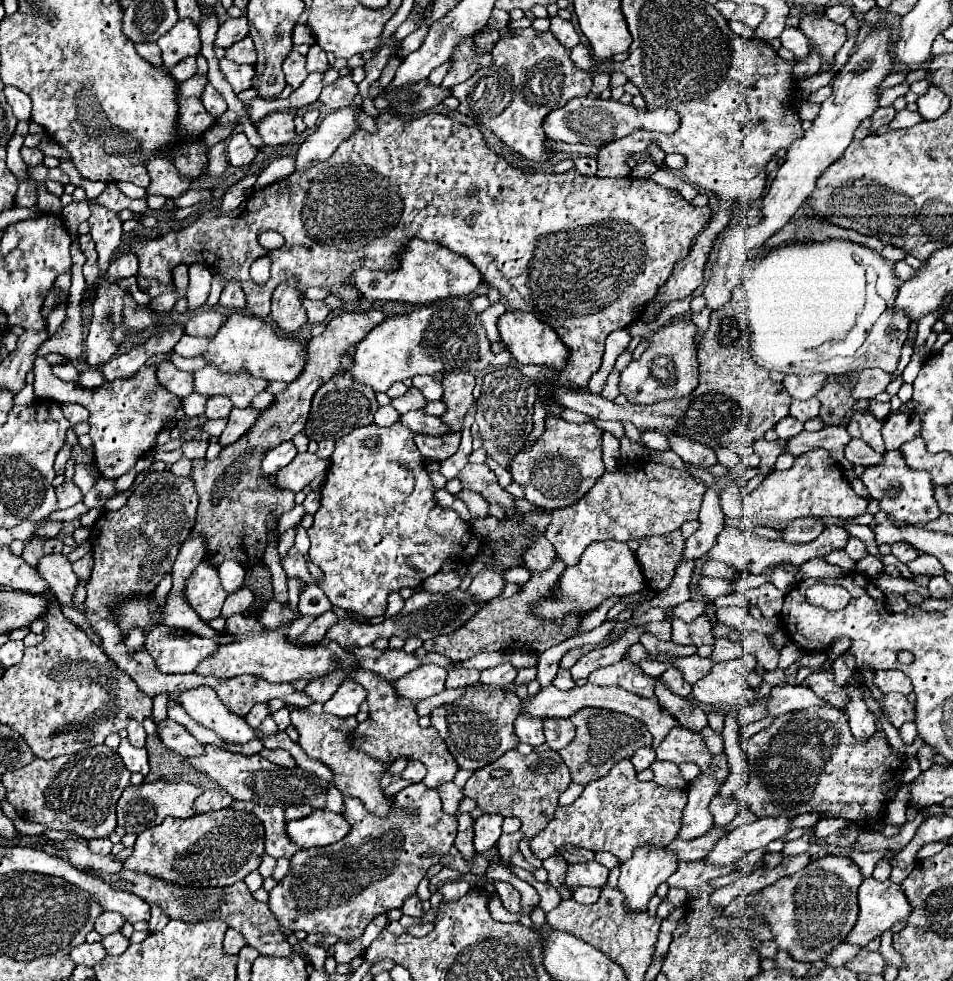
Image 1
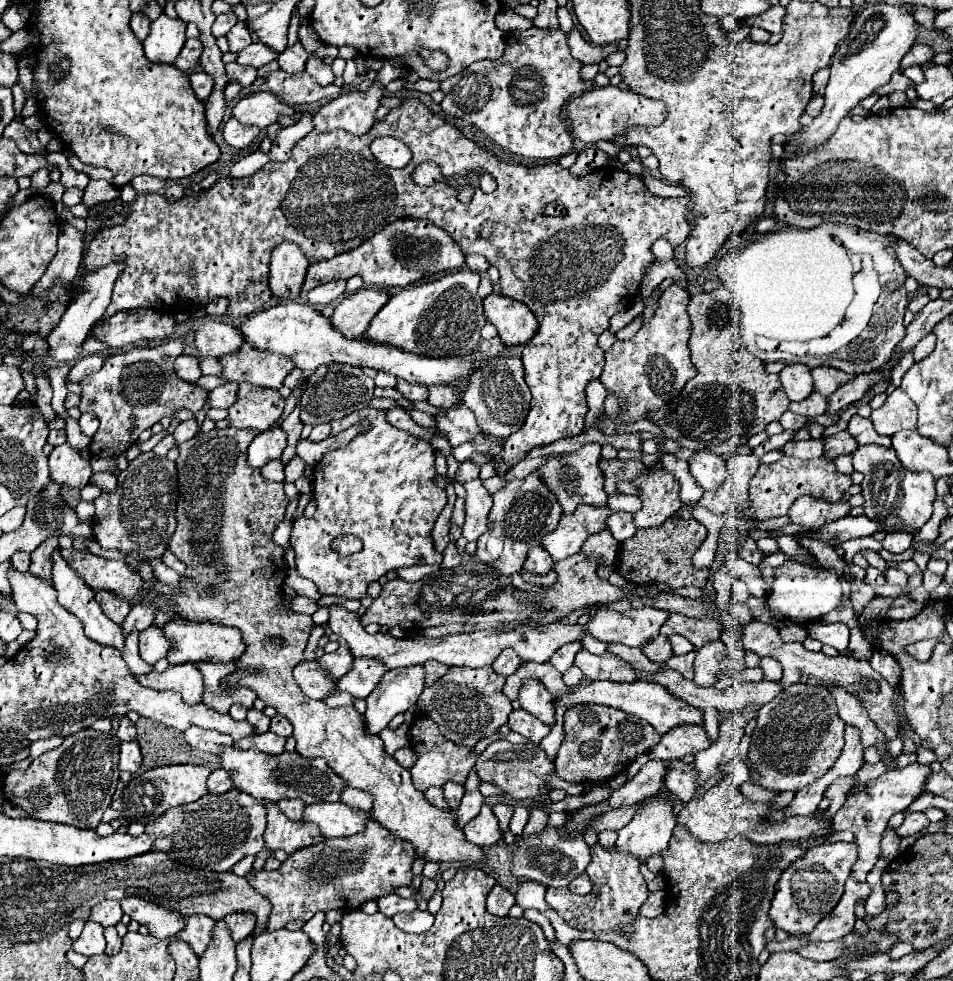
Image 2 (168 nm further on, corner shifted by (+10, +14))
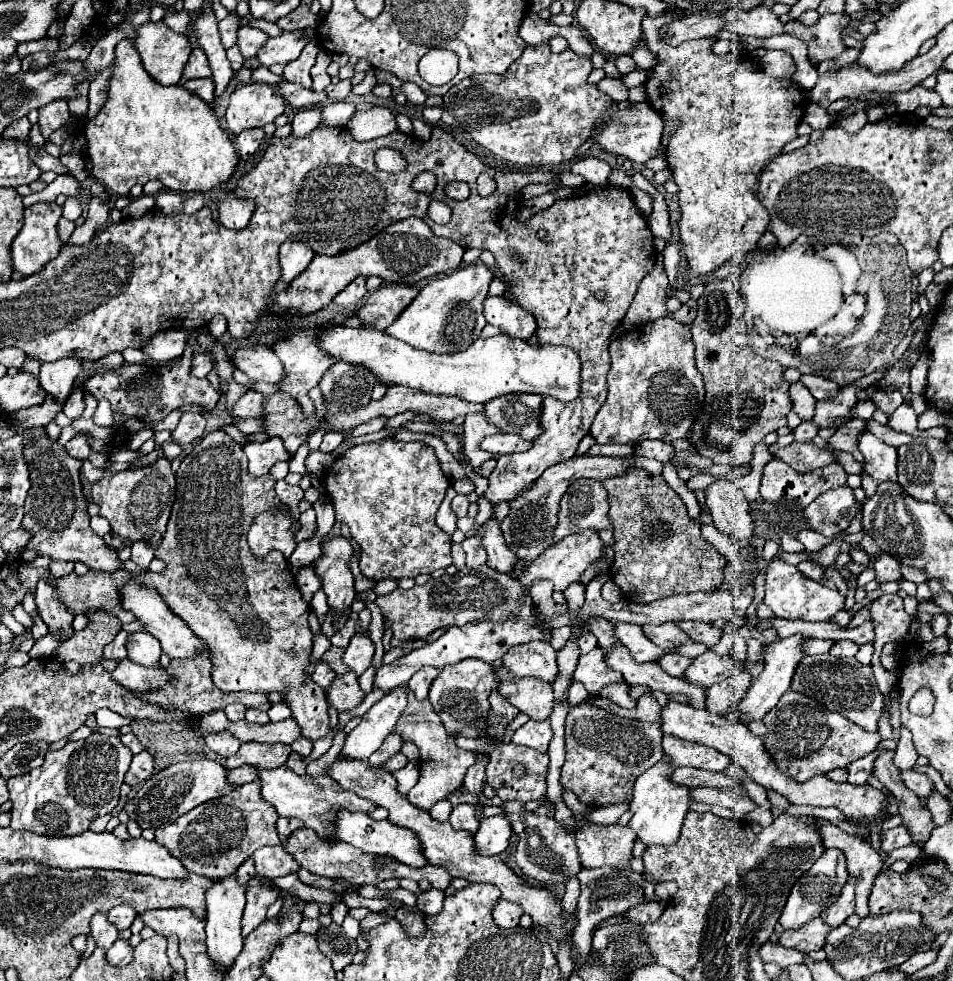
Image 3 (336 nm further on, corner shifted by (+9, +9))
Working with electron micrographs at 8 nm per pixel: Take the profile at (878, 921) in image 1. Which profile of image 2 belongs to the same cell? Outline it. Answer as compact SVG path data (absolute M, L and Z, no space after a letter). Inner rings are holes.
M848 878L844 894L842 894L840 902L836 904L836 908L832 912L828 912L810 934L792 934L792 938L840 940L842 936L846 936L848 932L854 930L854 904L866 896L870 896L870 886L866 882L856 884L856 880Z

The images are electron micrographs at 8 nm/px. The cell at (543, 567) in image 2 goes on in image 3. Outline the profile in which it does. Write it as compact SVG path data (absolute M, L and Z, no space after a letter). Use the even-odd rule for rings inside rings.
M533 581L533 585L529 587L529 595L531 595L535 607L537 607L543 615L547 615L547 617L565 611L563 607L557 607L555 601L551 599L551 595L553 595L553 585L549 585L549 581Z

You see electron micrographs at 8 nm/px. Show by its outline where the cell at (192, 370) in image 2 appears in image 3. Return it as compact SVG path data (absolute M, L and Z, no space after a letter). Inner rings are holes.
M209 353L193 355L193 363L191 363L191 375L193 375L193 377L205 379L211 369L213 369L213 357L211 357Z

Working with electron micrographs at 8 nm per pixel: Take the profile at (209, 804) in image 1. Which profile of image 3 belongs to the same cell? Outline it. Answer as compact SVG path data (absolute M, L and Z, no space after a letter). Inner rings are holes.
M241 765L237 769L227 769L227 779L229 779L231 785L237 787L241 783L257 779L257 769L253 765Z

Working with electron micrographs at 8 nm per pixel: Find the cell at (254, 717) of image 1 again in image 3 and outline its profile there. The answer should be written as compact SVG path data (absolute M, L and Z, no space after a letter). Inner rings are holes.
M233 703L233 705L225 707L225 715L229 721L241 721L241 719L245 719L245 709L247 707L241 703Z

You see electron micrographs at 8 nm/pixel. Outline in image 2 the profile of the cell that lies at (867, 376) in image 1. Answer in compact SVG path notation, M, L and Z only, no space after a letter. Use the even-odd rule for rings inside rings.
M820 366L810 370L812 378L814 378L814 392L822 394L822 396L830 396L832 392L836 392L836 388L840 388L840 384L852 380L852 376L848 376L842 370L836 368L828 368L828 366Z

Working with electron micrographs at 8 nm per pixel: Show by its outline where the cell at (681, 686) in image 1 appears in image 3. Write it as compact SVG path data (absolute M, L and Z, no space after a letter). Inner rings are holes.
M709 649L703 655L693 659L689 669L685 671L685 681L699 685L699 687L709 687L713 683L719 683L735 675L737 671L739 671L739 661L735 657L721 659Z

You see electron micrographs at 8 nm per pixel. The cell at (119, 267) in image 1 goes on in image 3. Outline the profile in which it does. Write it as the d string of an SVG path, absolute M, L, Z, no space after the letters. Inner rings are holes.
M65 357L65 361L41 363L39 381L49 395L63 401L69 397L75 379L81 373L83 373L83 361L77 361L77 357Z

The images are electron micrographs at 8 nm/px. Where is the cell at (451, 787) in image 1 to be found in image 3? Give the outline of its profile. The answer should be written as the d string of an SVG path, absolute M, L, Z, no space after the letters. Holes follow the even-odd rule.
M469 803L455 805L449 815L449 823L453 825L453 829L465 829L471 833L475 833L477 825L479 825L479 821L475 819L475 813L473 813L473 805L469 805Z

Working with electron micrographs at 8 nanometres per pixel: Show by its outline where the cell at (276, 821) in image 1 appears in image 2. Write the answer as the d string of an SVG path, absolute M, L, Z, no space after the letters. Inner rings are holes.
M264 802L268 808L268 826L264 832L266 846L272 850L284 850L286 854L294 854L306 846L318 844L324 840L320 828L312 822L292 822L280 816L276 804Z

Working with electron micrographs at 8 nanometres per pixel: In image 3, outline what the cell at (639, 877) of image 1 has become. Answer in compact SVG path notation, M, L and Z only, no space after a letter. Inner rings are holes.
M665 757L649 767L645 773L641 773L633 787L633 801L629 805L629 811L633 813L629 827L637 835L641 843L647 847L651 845L673 845L679 839L683 817L689 811L689 787L681 787L669 781L669 773L673 767L665 761Z

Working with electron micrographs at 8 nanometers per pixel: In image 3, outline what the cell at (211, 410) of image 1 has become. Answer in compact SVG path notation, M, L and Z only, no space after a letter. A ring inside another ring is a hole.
M247 391L237 399L237 403L231 407L235 417L253 417L259 419L263 415L263 397L257 391Z

